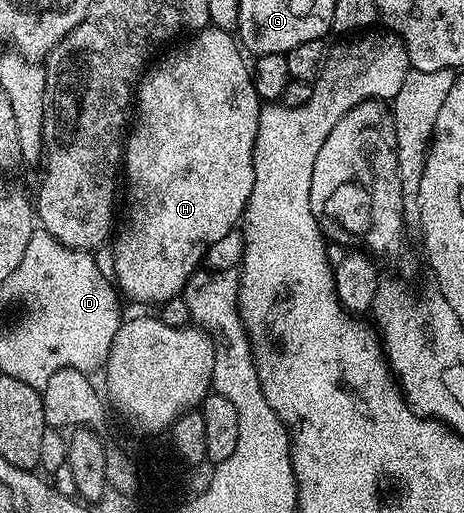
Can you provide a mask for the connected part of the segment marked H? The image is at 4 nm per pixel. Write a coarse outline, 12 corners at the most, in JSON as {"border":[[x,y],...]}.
{"border":[[214,25],[141,77],[110,246],[181,297],[241,225],[262,103]]}

